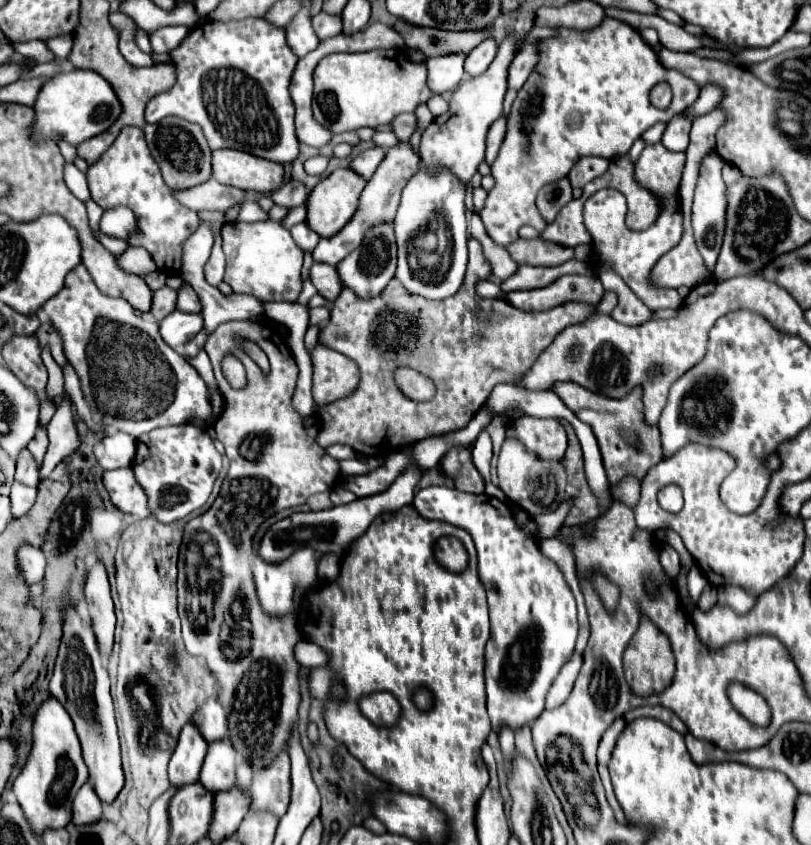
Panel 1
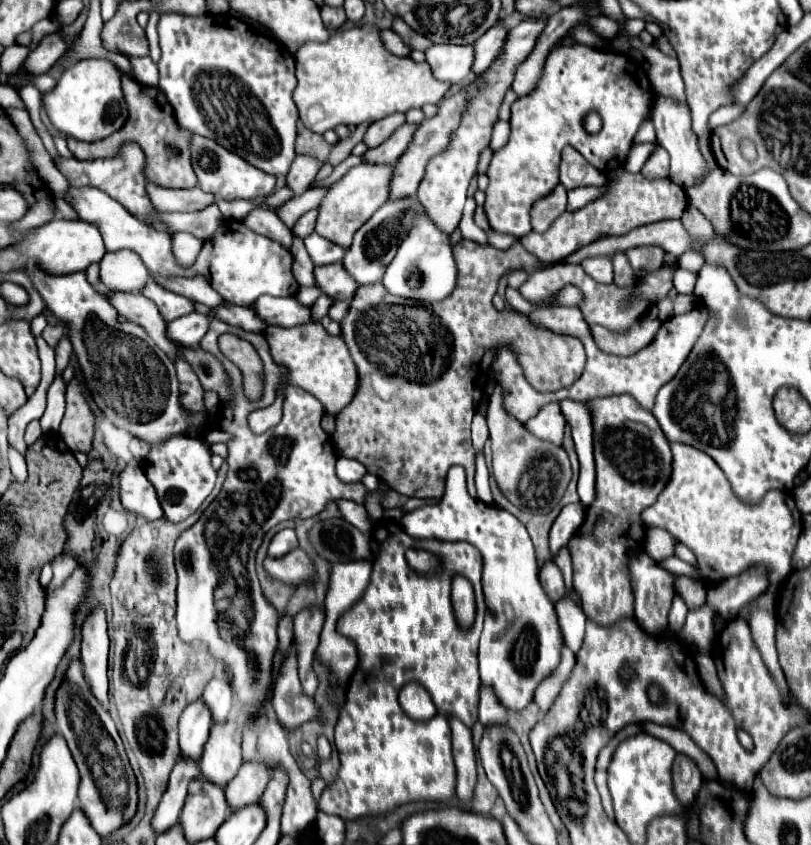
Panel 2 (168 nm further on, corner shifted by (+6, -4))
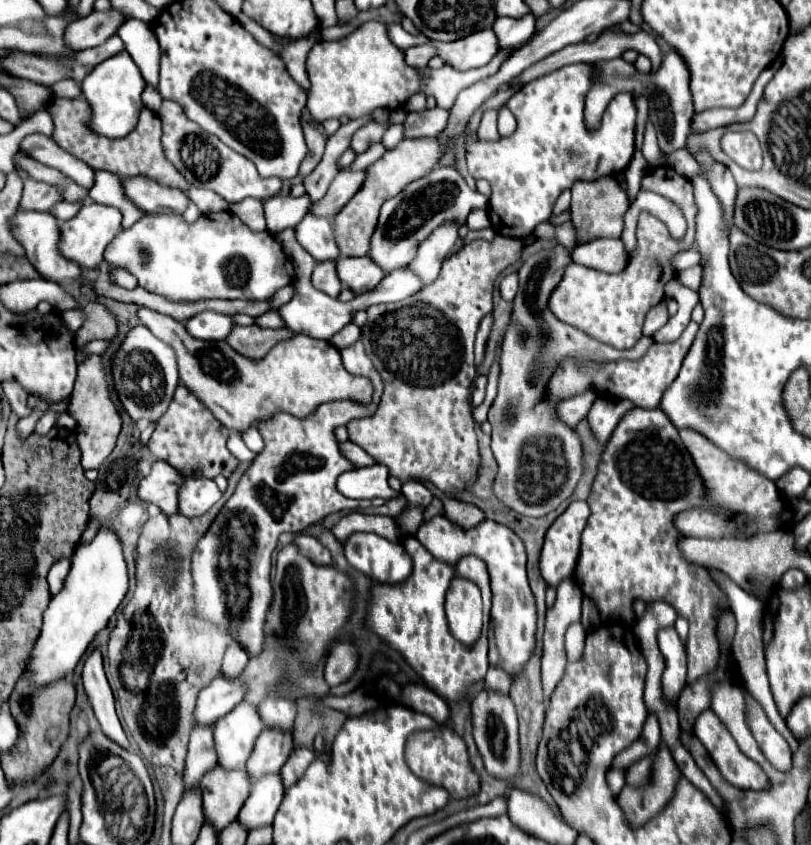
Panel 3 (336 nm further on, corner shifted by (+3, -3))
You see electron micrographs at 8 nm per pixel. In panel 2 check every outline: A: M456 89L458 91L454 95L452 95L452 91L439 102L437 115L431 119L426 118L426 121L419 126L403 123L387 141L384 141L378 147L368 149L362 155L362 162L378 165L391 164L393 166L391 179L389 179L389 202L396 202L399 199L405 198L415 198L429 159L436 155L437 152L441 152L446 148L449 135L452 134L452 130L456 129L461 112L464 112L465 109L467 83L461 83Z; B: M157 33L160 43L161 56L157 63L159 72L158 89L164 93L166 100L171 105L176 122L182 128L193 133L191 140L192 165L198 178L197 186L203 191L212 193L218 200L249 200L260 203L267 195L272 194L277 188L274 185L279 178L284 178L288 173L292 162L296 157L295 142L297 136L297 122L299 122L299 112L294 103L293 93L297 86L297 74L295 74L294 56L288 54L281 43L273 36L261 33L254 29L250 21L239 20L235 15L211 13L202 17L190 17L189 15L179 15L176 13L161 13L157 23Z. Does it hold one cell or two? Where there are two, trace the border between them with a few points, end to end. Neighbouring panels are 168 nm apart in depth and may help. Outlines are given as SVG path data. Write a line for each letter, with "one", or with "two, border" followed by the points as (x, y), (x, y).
A: two, border (417, 126), (411, 140), (392, 165)
B: two, border (193, 134), (211, 138), (261, 170), (274, 174), (278, 178)

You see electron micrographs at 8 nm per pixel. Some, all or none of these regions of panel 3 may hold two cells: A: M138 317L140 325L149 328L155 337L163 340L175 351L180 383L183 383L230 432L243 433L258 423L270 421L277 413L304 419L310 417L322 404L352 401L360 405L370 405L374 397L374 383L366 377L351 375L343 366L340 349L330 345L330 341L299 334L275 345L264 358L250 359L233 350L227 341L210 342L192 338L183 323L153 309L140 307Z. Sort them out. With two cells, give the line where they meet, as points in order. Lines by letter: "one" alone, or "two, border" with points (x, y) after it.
A: one

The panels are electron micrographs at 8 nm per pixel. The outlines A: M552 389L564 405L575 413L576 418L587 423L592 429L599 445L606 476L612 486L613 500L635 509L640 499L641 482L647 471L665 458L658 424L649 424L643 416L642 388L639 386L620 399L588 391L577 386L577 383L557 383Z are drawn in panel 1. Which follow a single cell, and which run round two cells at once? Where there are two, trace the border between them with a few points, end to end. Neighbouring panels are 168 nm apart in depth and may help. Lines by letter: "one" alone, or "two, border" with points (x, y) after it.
A: two, border (640, 482), (635, 477), (627, 475), (612, 487)

